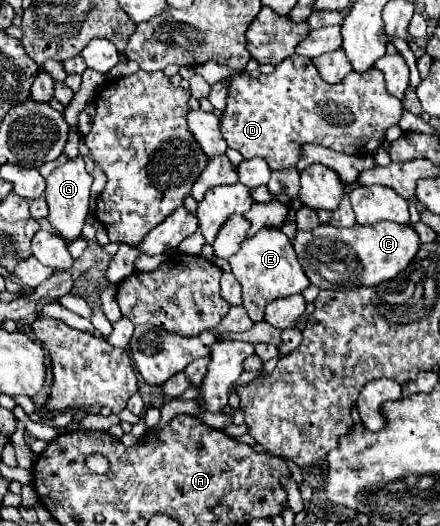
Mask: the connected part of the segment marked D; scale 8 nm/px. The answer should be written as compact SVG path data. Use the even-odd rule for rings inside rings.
M289 56L281 64L275 66L273 74L261 74L251 78L249 72L235 74L229 82L227 106L221 116L221 136L229 148L235 148L243 154L243 158L259 156L263 158L271 170L295 166L301 156L301 144L321 144L325 148L345 152L345 154L373 154L385 140L385 130L393 124L399 124L403 114L403 104L385 90L383 74L377 68L367 70L365 74L349 72L341 84L327 84L313 62L305 56Z

